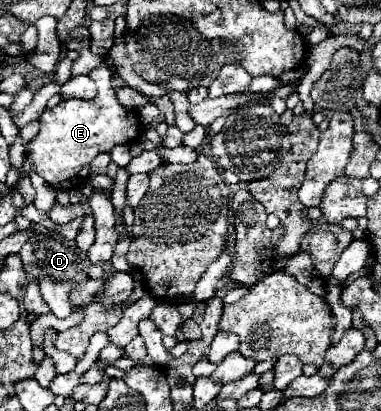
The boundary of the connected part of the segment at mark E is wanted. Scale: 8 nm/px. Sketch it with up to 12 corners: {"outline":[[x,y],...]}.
{"outline":[[109,59],[90,101],[40,115],[22,167],[54,189],[78,189],[90,163],[140,135],[110,84]]}

